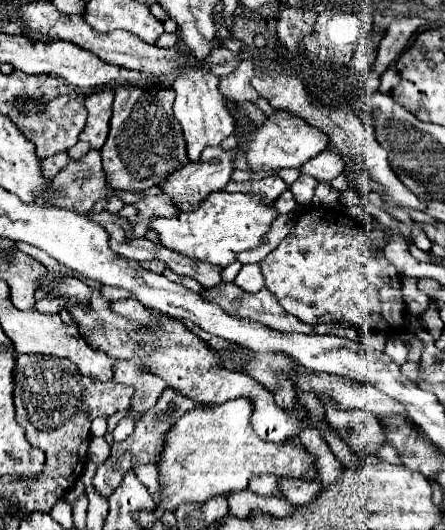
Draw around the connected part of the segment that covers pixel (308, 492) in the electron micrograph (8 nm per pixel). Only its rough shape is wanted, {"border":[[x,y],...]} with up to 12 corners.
{"border":[[277,479],[281,495],[293,505],[307,505],[321,483]]}

